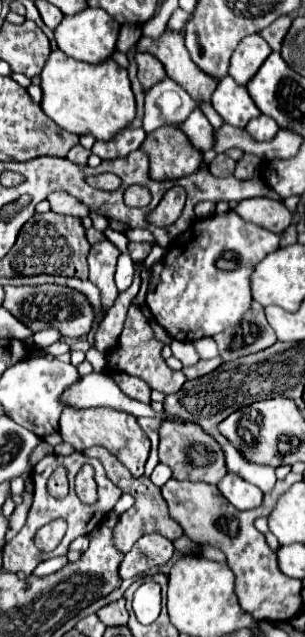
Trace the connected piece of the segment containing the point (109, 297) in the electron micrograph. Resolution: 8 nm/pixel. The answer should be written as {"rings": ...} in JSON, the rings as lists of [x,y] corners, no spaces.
{"rings":[[[106,239],[92,245],[90,255],[88,255],[90,281],[94,285],[98,285],[100,293],[102,293],[102,305],[106,309],[110,309],[110,305],[118,297],[118,289],[114,285],[114,271],[116,271],[118,255],[120,255],[120,251],[116,249],[116,245],[112,245]]]}

